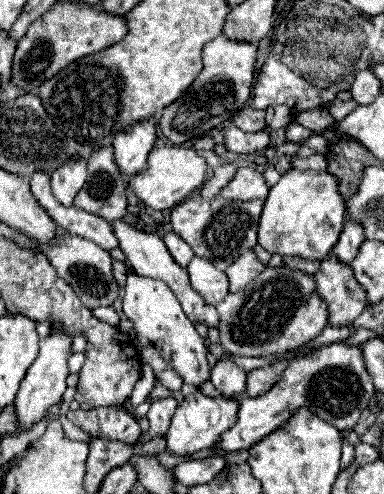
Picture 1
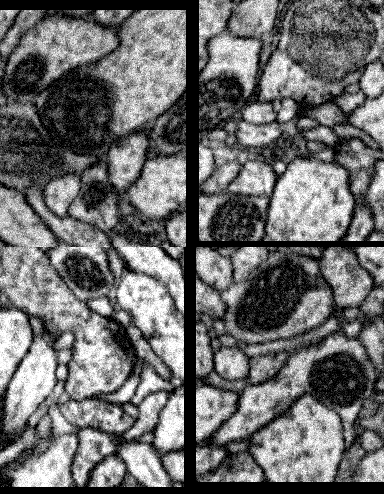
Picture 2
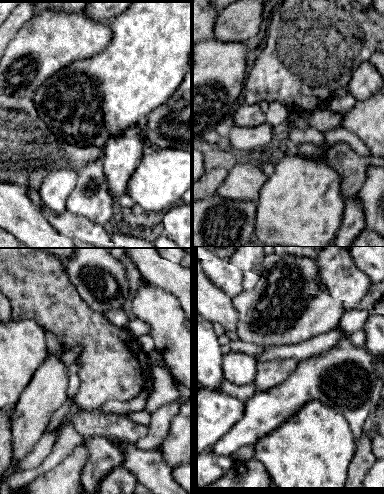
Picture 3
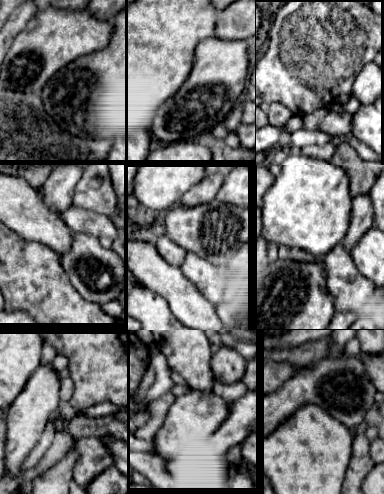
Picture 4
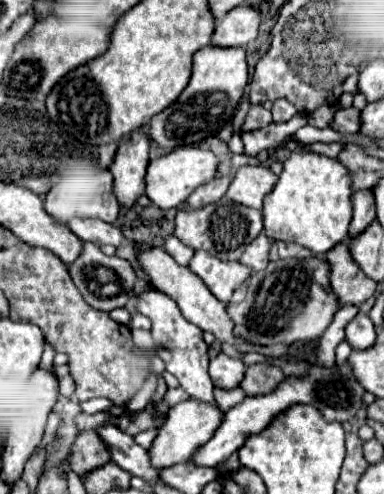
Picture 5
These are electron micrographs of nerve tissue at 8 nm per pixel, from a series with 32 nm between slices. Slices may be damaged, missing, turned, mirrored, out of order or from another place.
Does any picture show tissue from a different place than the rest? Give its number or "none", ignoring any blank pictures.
none

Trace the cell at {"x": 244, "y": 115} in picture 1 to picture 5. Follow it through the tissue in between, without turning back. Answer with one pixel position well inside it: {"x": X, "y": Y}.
{"x": 258, "y": 118}

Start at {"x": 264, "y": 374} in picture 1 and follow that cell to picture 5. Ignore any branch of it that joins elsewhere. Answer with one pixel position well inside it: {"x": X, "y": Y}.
{"x": 261, "y": 379}

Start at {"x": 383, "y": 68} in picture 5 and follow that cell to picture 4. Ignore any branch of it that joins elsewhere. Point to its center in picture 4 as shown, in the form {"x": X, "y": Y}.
{"x": 371, "y": 83}

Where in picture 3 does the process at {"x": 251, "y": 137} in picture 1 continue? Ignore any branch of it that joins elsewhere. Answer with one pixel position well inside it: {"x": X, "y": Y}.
{"x": 244, "y": 139}

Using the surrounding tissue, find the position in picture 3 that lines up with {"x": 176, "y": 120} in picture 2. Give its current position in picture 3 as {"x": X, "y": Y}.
{"x": 173, "y": 113}

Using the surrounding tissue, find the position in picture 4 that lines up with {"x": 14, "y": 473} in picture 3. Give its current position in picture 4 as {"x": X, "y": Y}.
{"x": 9, "y": 475}

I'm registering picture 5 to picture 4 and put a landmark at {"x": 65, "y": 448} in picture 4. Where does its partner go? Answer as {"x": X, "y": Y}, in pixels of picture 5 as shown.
{"x": 66, "y": 443}

